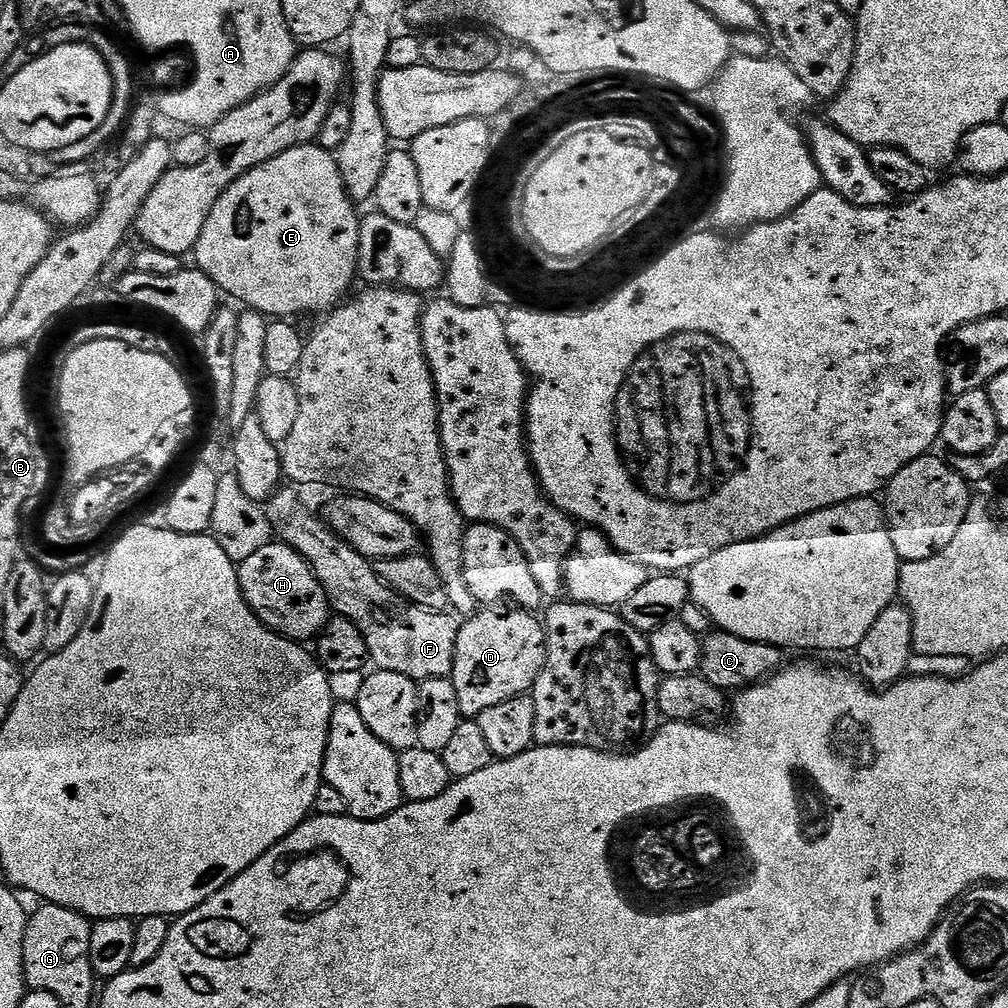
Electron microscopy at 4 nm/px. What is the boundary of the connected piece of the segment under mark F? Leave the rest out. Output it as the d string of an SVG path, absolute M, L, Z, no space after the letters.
M282 486L265 503L273 535L310 564L328 595L331 609L358 627L366 640L373 667L377 671L405 674L417 682L430 677L449 677L462 625L459 617L450 612L423 608L397 594L377 575L371 561L354 551L321 517L318 519L310 512L297 492L295 487Z

